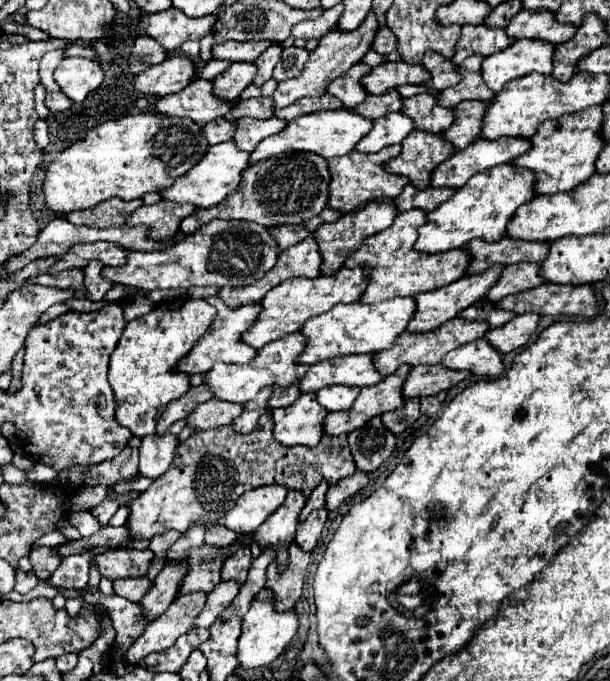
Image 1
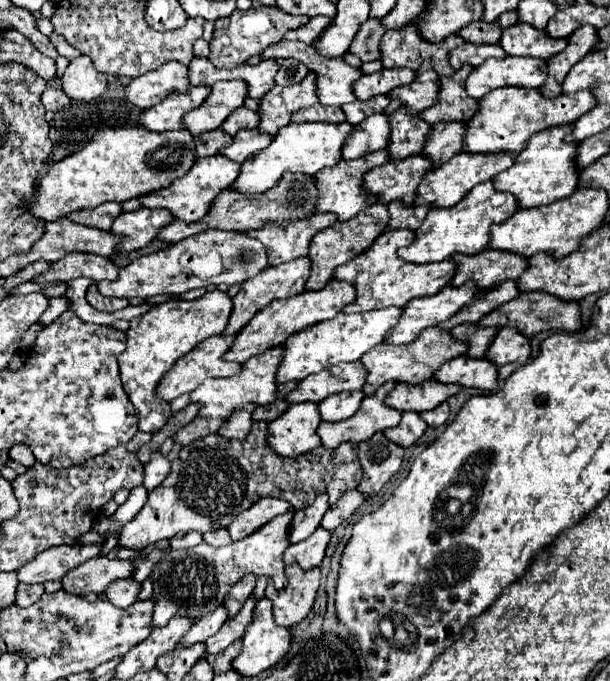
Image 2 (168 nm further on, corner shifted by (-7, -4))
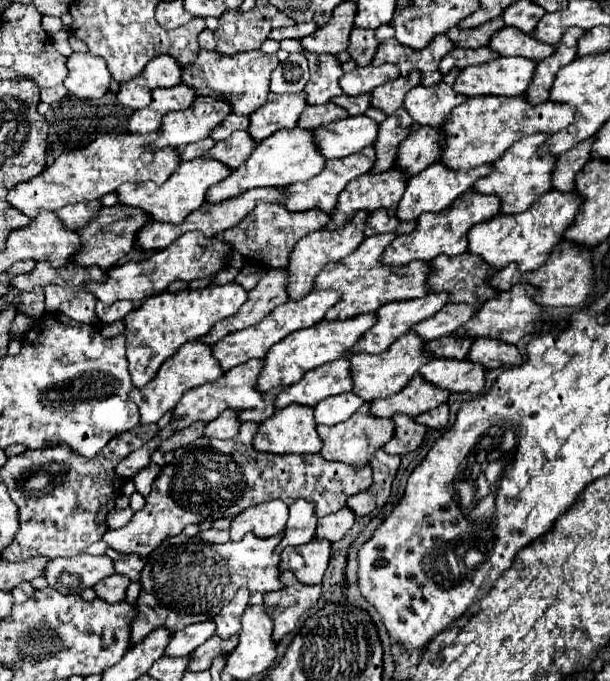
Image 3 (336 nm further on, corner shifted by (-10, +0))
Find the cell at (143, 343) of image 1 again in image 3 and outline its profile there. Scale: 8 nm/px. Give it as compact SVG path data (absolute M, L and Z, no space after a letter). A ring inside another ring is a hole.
M226 283L208 287L208 293L190 293L188 289L180 293L158 293L146 299L140 309L128 313L124 319L124 337L128 337L126 357L134 387L146 387L158 373L158 367L172 357L180 345L204 337L216 321L232 317L242 307L246 297L246 289L242 289L238 283Z

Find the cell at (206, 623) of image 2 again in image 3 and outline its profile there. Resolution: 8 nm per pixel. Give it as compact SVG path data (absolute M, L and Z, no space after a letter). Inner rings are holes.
M214 619L188 625L186 629L174 633L170 645L166 647L166 655L170 655L170 657L184 657L184 655L192 653L198 645L202 645L206 639L210 639L214 635L214 631L216 631Z

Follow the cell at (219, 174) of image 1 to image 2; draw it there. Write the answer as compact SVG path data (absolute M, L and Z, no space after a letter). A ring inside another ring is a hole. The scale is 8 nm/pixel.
M211 155L211 157L197 159L195 165L189 169L189 173L183 175L183 179L179 177L179 181L175 181L175 185L169 185L167 189L159 189L159 193L147 193L147 197L141 197L139 203L141 203L141 207L167 209L173 213L175 219L185 221L185 223L199 221L203 215L207 215L211 201L239 177L239 167L241 167L239 163L235 163L223 155Z

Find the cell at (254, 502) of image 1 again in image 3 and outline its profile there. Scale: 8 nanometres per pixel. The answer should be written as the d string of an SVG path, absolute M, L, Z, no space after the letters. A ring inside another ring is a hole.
M274 499L268 501L266 505L246 509L246 513L234 517L230 525L230 537L234 541L240 541L248 531L252 531L258 537L272 537L284 531L286 521L288 521L288 505L282 503L280 499Z

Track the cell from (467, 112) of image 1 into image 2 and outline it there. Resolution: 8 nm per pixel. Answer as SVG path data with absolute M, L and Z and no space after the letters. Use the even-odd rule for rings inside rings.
M435 123L421 153L427 153L427 157L435 161L435 167L455 157L463 149L463 125L465 123Z

